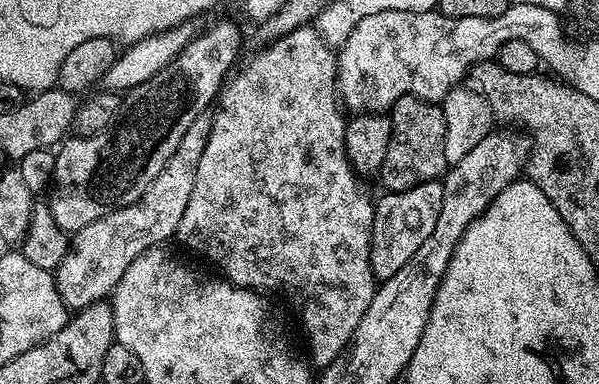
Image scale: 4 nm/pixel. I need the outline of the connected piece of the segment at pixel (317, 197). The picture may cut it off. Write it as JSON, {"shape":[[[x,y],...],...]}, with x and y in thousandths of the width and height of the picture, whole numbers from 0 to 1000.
{"shape":[[[523,63],[503,65],[497,76],[481,81],[472,96],[439,115],[436,125],[432,138],[421,141],[411,161],[406,156],[386,188],[371,240],[361,255],[361,281],[354,294],[357,318],[341,372],[341,404],[334,404],[334,424],[327,432],[327,477],[321,484],[314,539],[307,539],[307,560],[297,583],[294,628],[312,638],[321,656],[346,669],[366,701],[359,703],[389,742],[442,758],[446,766],[466,763],[497,813],[497,826],[504,833],[504,857],[511,865],[513,893],[518,896],[516,938],[526,953],[531,948],[531,956],[543,956],[554,948],[591,880],[594,852],[601,852],[601,831],[608,831],[608,810],[614,810],[614,789],[621,789],[624,776],[628,734],[618,682],[618,635],[628,523],[623,510],[618,516],[616,497],[604,484],[606,464],[591,448],[578,401],[579,307],[571,305],[574,284],[564,247],[564,154],[559,130],[546,117]]]}

